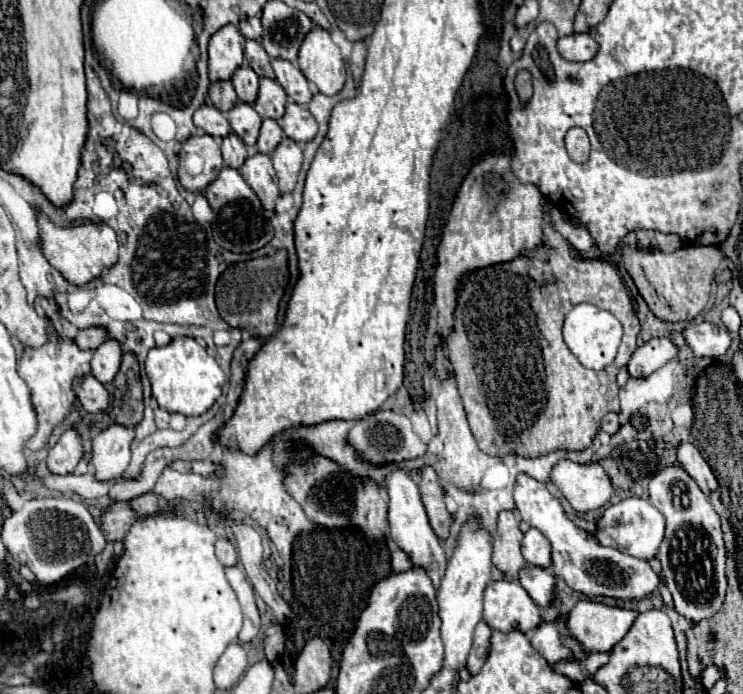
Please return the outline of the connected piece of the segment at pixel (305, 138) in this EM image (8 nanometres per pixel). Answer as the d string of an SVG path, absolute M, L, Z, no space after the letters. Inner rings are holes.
M295 102L287 104L285 116L281 118L281 128L285 132L285 136L289 136L291 140L299 142L299 144L307 144L315 138L317 134L317 122L311 116L311 112Z

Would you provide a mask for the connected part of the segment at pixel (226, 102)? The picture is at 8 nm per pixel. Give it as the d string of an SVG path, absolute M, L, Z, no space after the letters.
M229 80L227 82L213 82L209 88L209 98L211 98L213 106L221 112L229 112L239 102L239 98L233 90L233 84Z

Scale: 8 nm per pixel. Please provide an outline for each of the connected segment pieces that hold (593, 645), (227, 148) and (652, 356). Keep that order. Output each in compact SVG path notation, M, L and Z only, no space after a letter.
M581 600L569 612L567 628L587 654L611 652L611 648L627 634L635 618L637 612Z
M229 134L221 140L221 152L225 164L235 166L235 170L239 170L247 160L247 146L235 134Z
M667 337L651 338L649 342L637 346L627 362L627 372L631 378L647 378L655 370L663 368L679 354L679 348Z

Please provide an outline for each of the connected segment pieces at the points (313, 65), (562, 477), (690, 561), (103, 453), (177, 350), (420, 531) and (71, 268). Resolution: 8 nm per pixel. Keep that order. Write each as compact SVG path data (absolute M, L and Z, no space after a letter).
M317 26L305 36L297 62L303 76L313 82L321 94L335 96L345 86L347 68L343 56L331 40L331 34L323 28Z
M561 460L551 472L551 482L577 512L597 510L617 494L617 486L607 478L607 472L599 464Z
M669 466L669 468L661 470L649 482L649 496L651 496L653 506L667 520L665 538L661 542L661 548L659 548L659 560L661 560L667 588L673 594L675 610L691 622L701 622L703 618L711 618L715 612L721 610L723 598L727 592L727 550L725 550L719 514L715 512L709 498L699 490L695 480L681 466Z
M111 424L93 438L93 476L99 482L117 480L129 466L131 460L131 438L135 428Z
M191 336L173 338L167 346L153 348L145 360L145 372L159 406L167 412L179 412L183 416L199 416L207 412L221 396L221 386L225 382L225 374L217 360L209 356L207 350Z
M395 470L387 478L387 494L389 494L389 532L391 532L391 538L405 554L409 554L411 566L423 566L427 570L427 576L431 578L431 582L437 590L443 580L443 574L447 570L447 558L445 558L445 552L443 552L439 538L431 530L431 524L429 524L425 506L421 502L417 484L413 482L413 478L407 472Z
M39 218L41 228L41 252L47 262L61 272L61 276L73 286L85 286L99 278L105 268L117 264L119 244L115 232L107 224L93 224L93 222L77 222L75 228L59 228L51 224L47 218Z

